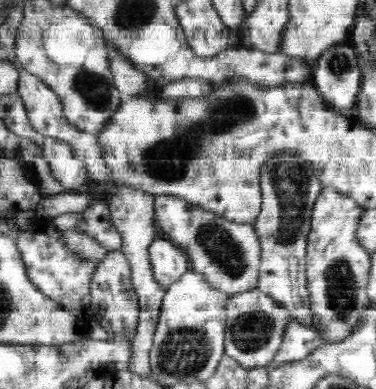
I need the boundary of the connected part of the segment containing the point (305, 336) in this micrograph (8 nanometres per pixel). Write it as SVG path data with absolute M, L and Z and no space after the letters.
M293 321L288 327L285 327L281 347L268 365L275 368L285 366L285 363L301 362L301 359L308 358L313 351L323 347L323 344L315 328Z

